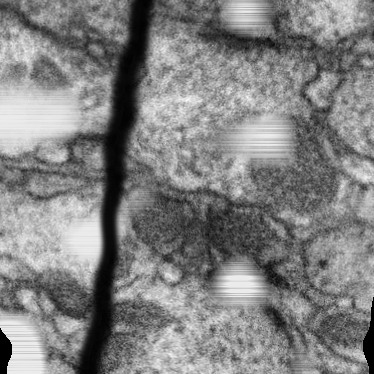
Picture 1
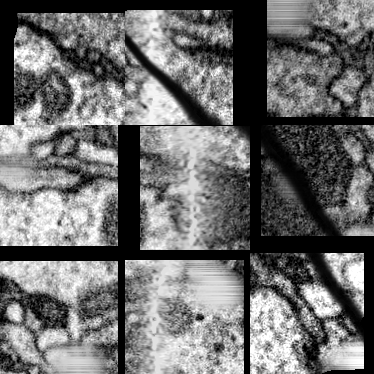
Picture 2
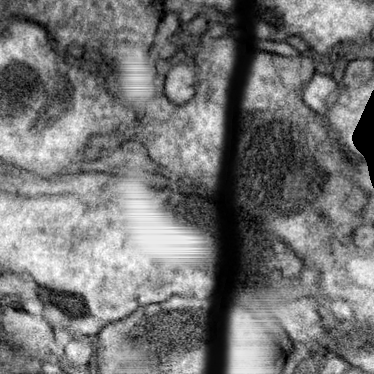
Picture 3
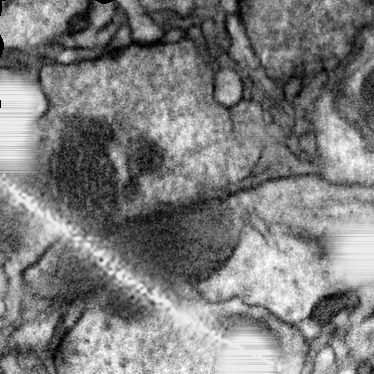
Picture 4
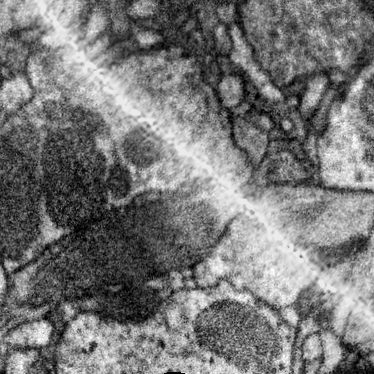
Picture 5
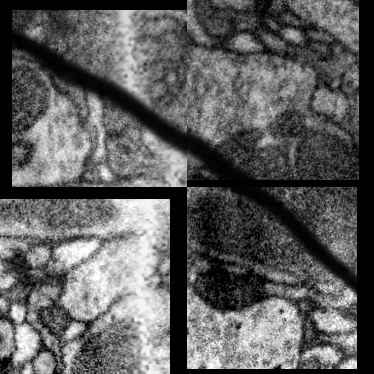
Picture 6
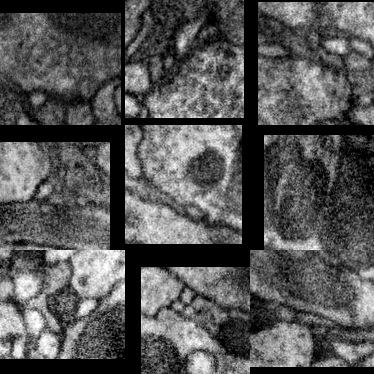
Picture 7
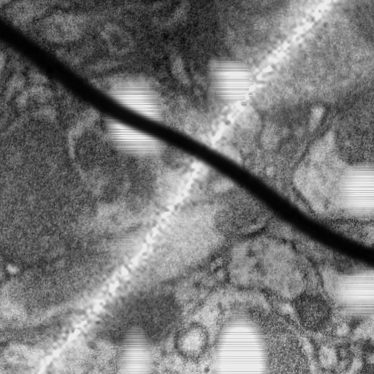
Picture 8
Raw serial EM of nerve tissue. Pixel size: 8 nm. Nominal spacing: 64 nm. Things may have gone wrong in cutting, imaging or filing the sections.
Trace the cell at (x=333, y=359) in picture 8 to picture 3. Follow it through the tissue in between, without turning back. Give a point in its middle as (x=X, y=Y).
(x=79, y=353)

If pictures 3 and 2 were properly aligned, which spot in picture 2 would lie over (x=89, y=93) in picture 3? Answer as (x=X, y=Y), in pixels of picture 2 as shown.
(x=86, y=102)

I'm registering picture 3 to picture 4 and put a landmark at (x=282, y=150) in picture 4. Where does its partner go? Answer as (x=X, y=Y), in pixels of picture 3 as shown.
(x=125, y=148)

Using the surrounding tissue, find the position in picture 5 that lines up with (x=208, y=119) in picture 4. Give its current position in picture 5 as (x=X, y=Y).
(x=209, y=123)

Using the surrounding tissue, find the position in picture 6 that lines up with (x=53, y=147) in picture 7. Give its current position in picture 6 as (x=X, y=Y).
(x=94, y=128)

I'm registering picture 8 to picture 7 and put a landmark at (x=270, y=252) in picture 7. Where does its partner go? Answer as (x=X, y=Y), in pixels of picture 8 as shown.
(x=118, y=238)

